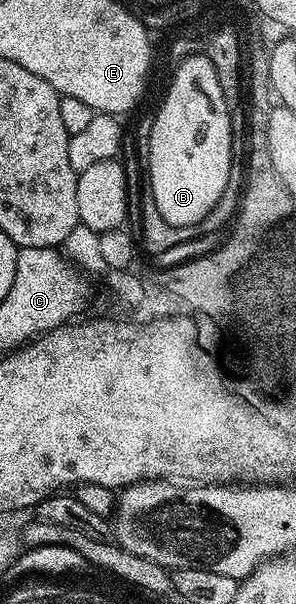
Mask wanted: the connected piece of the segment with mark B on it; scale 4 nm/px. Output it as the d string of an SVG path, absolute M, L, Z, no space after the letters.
M206 54L189 55L177 67L171 88L151 123L151 136L147 139L147 171L151 174L149 188L159 212L169 225L183 227L202 224L202 219L210 216L226 187L231 166L231 143L225 139L225 126L231 122L231 114L213 61Z

